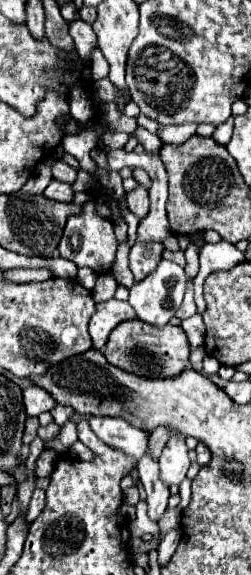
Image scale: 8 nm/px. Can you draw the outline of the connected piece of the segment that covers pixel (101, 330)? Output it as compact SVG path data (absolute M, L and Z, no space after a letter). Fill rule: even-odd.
M111 298L107 302L97 304L97 312L95 312L95 316L91 316L91 324L89 324L93 348L103 348L111 330L117 324L131 320L131 318L135 318L135 310L129 306L129 302Z

